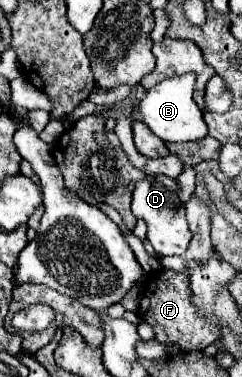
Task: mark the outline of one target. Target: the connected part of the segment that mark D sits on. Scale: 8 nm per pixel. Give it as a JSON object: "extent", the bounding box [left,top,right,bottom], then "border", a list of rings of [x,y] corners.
{"extent":[132,175,192,257],"border":[[[148,175],[134,189],[132,213],[138,219],[146,221],[148,241],[160,257],[184,255],[188,249],[188,243],[192,239],[192,233],[190,233],[190,229],[186,225],[186,217],[184,217],[184,205],[180,203],[176,191],[178,191],[176,179],[170,179],[166,175]]]}

